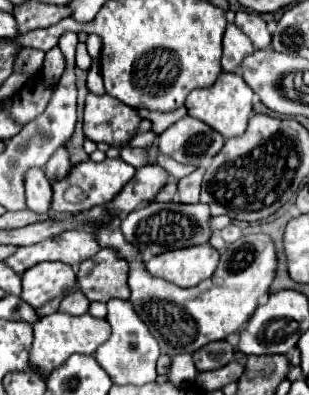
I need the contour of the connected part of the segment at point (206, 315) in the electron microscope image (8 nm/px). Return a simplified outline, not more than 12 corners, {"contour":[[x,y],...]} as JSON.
{"contour":[[117,222],[93,228],[129,260],[129,302],[169,356],[225,340],[277,272],[271,236],[227,246],[181,288],[147,272]]}

